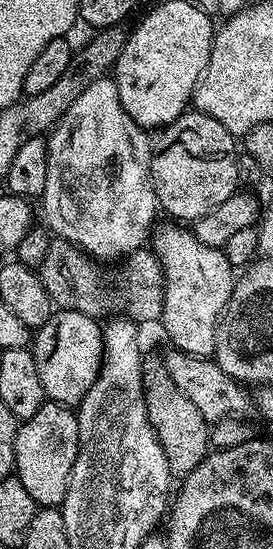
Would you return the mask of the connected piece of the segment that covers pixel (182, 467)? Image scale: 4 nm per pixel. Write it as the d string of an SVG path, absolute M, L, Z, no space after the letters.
M159 352L144 353L142 383L148 418L166 455L169 474L173 478L183 479L210 452L210 423L204 418L202 411L198 411L198 407L194 407L194 403L190 403L190 399L186 399L186 395L182 395L178 387L174 387L174 379L170 379L170 371L166 371L166 363Z

